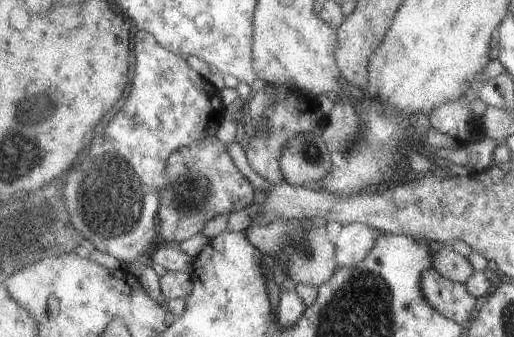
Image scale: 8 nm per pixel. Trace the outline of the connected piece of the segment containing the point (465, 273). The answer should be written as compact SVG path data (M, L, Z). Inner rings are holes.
M449 246L432 253L431 267L438 271L441 277L459 283L464 283L474 272L467 258L453 252Z

